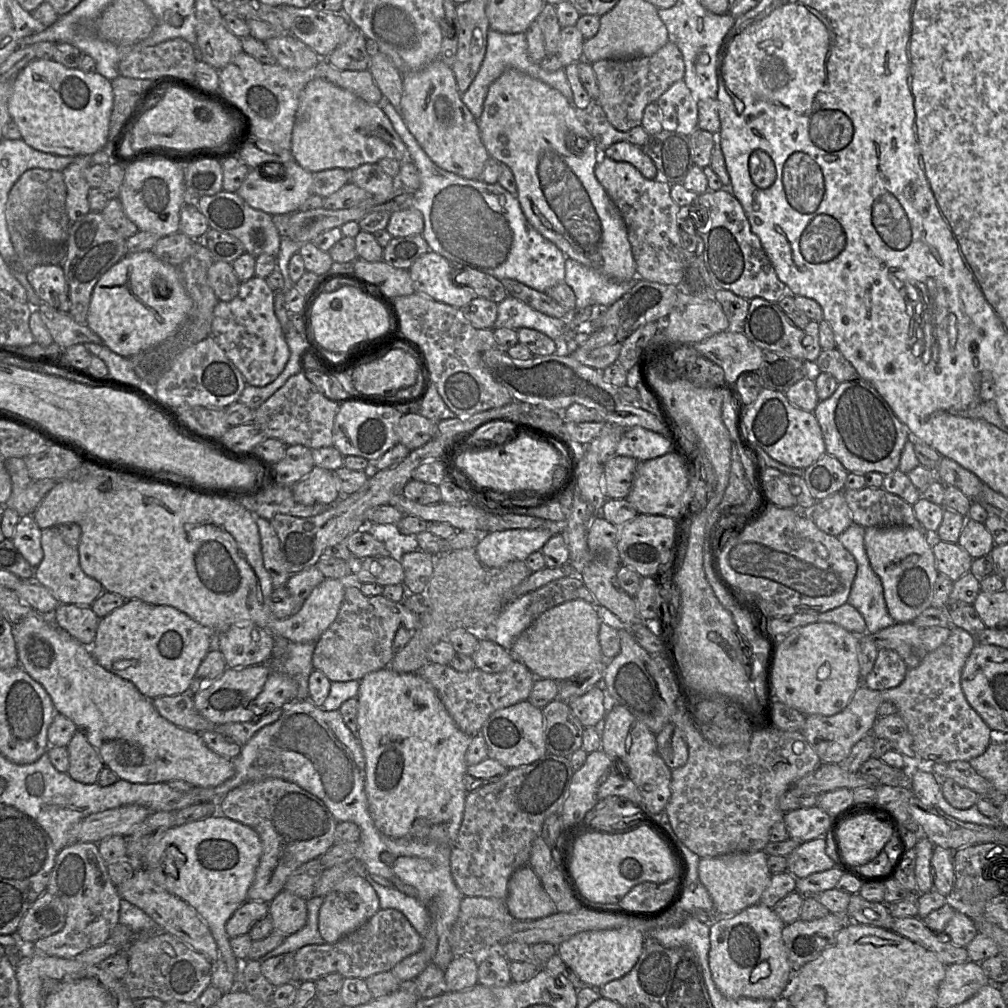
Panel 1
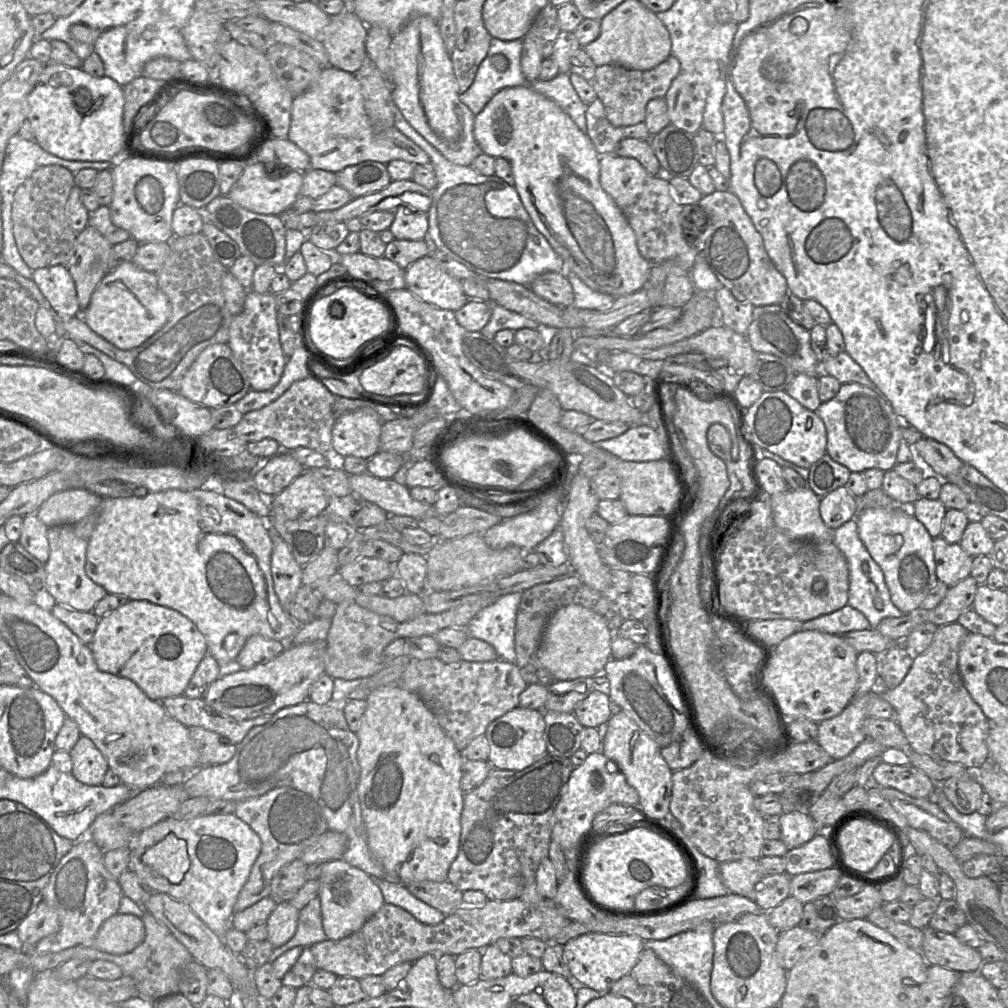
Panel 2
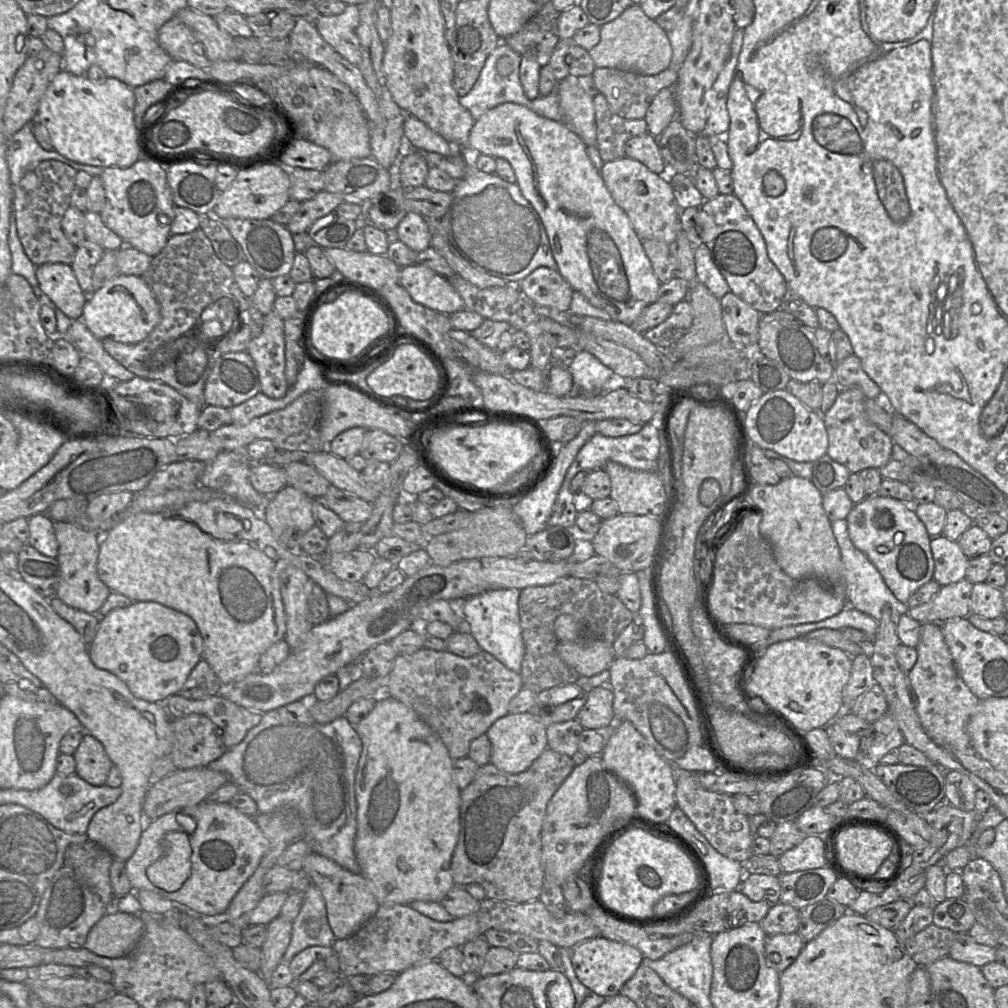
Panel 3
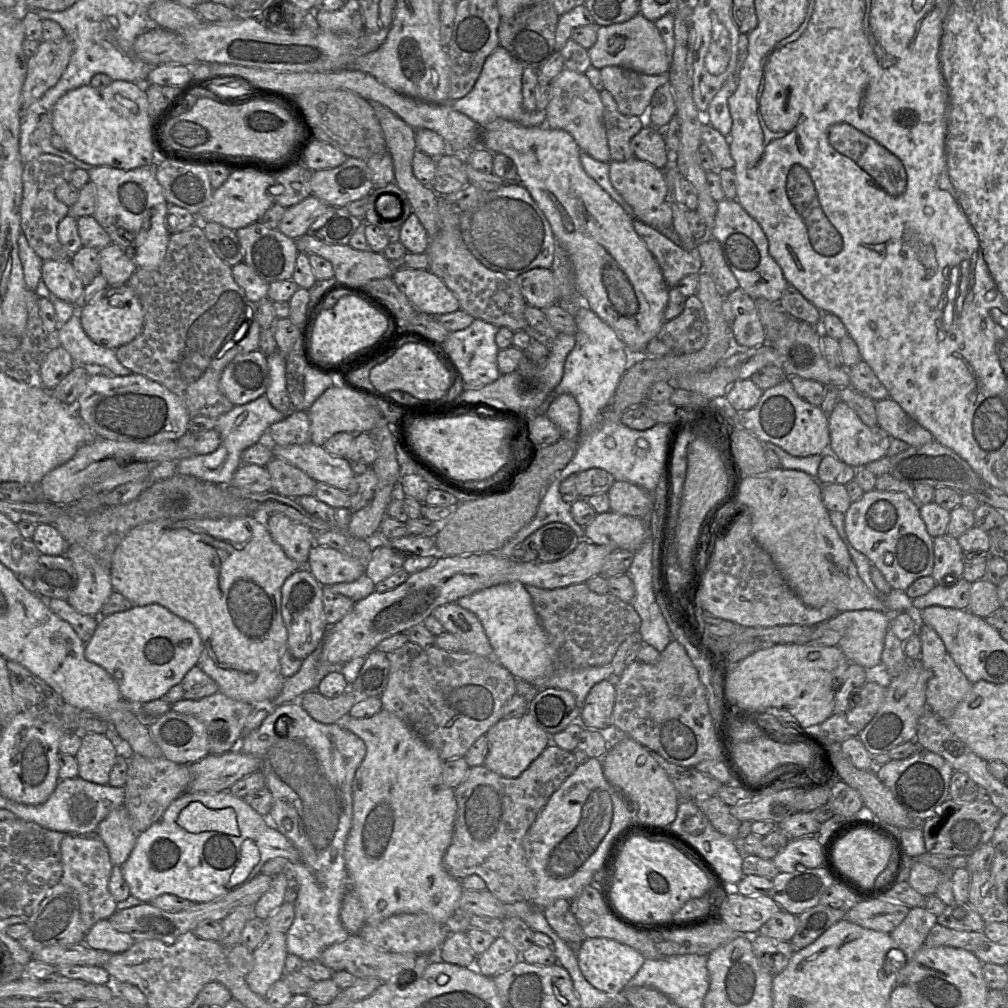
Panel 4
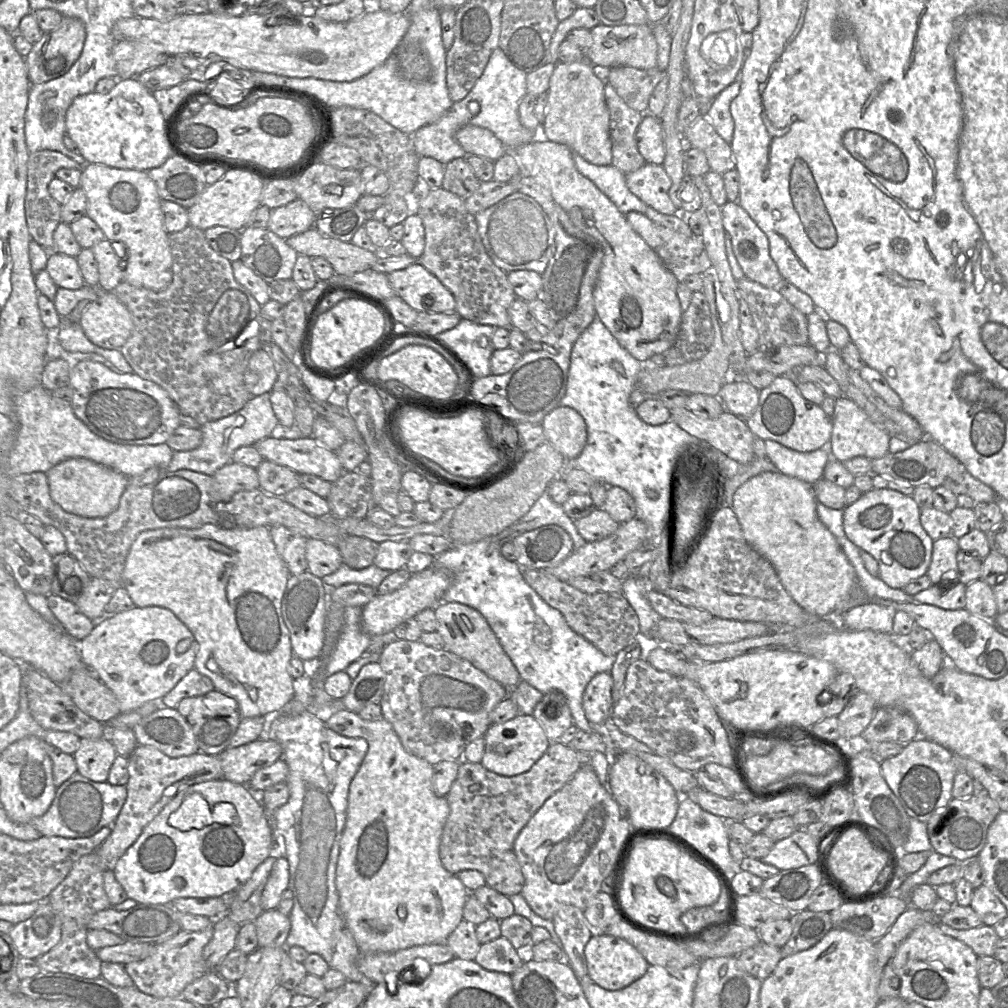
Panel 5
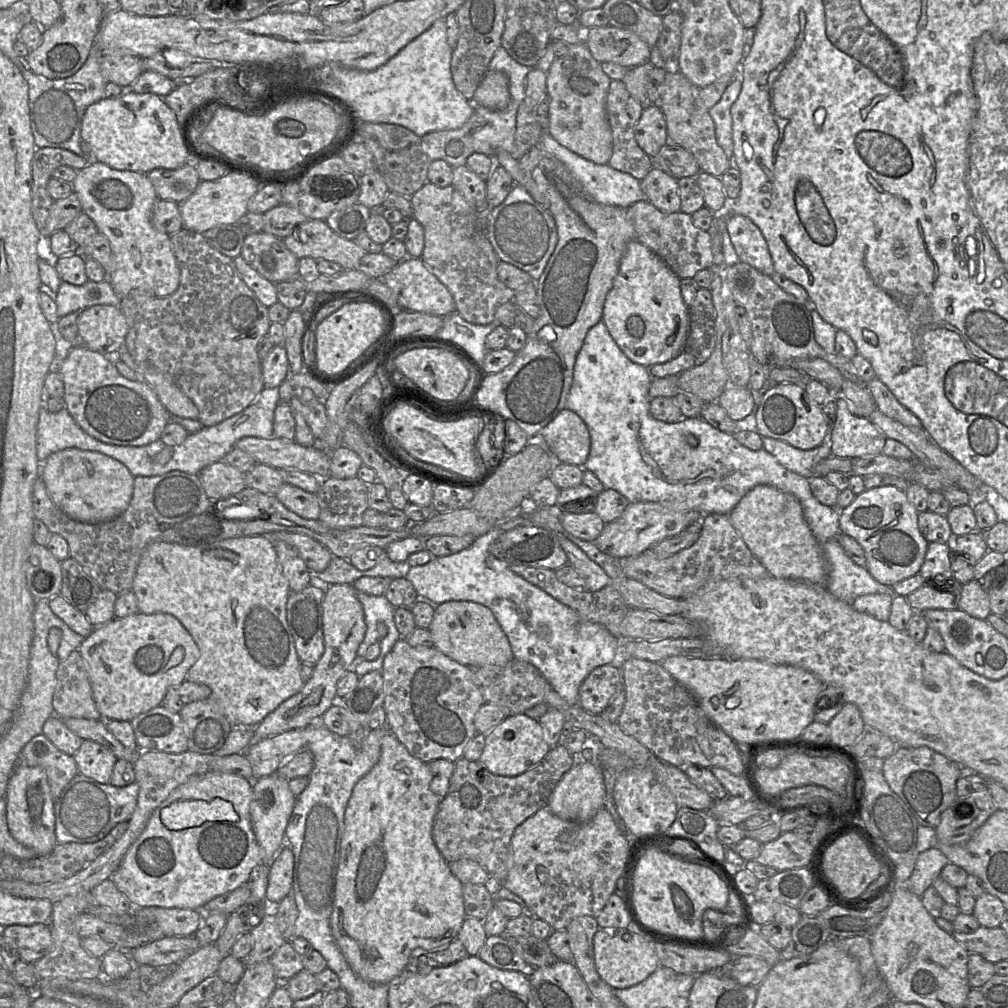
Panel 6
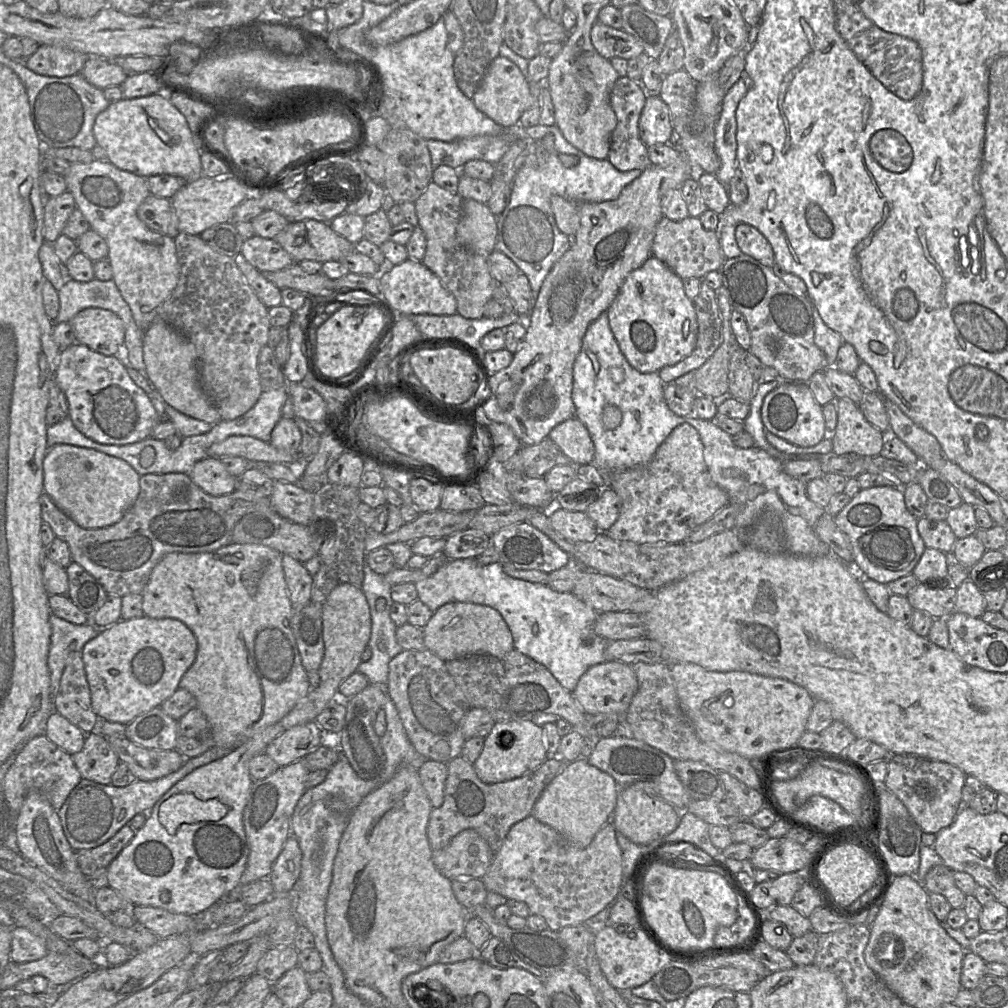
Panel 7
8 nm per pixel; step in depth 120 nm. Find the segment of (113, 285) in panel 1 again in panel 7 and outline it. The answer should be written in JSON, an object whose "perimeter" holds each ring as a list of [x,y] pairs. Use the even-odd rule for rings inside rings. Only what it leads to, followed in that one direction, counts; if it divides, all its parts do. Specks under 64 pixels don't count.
{"perimeter":[[[86,308],[77,313],[69,323],[76,342],[102,355],[114,356],[124,344],[124,323],[110,310]]]}

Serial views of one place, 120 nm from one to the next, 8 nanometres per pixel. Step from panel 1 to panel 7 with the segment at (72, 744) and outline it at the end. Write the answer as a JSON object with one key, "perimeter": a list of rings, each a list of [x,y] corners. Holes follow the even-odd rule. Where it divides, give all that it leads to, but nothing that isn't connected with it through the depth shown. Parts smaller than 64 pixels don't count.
{"perimeter":[[[99,731],[87,733],[82,750],[71,757],[82,778],[106,785],[112,784],[112,776],[120,763],[107,738]]]}

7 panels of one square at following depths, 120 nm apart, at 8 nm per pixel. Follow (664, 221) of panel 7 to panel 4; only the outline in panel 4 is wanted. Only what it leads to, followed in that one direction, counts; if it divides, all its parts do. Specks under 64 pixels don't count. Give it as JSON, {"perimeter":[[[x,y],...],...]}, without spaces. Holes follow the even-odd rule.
{"perimeter":[[[633,218],[636,233],[657,260],[669,288],[689,274],[698,274],[702,260],[697,249],[686,250],[673,243],[659,230]]]}

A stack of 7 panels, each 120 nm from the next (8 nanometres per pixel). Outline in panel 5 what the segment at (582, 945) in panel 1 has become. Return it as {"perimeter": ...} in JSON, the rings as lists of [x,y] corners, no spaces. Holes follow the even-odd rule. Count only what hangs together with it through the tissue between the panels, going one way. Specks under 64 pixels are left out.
{"perimeter":[[[606,934],[593,935],[584,954],[590,979],[609,991],[627,987],[642,977],[649,967],[634,946]]]}

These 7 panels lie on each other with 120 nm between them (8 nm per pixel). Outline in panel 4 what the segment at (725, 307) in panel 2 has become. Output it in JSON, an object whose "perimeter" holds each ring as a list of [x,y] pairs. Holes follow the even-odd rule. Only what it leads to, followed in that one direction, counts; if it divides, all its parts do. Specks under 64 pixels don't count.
{"perimeter":[[[740,287],[727,295],[727,300],[731,304],[734,319],[731,327],[733,337],[736,339],[735,348],[752,348],[765,344],[765,330],[760,321],[760,317],[754,300]]]}

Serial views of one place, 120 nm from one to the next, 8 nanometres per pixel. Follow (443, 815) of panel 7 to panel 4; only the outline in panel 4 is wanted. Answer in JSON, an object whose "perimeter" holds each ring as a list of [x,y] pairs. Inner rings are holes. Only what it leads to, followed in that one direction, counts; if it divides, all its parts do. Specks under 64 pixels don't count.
{"perimeter":[[[550,743],[528,768],[515,778],[500,776],[483,764],[470,767],[466,778],[454,789],[457,813],[452,840],[443,857],[445,870],[460,881],[472,874],[480,876],[487,889],[502,903],[532,902],[536,889],[535,876],[528,866],[522,841],[550,796],[577,765],[573,752]]]}

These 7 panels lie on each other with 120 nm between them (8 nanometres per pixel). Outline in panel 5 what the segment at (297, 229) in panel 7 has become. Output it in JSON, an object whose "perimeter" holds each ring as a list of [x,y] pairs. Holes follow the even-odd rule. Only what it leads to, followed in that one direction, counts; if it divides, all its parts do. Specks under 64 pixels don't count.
{"perimeter":[[[314,227],[295,234],[285,241],[298,254],[324,258],[337,275],[353,275],[371,269],[377,260],[376,252],[365,250],[351,242],[322,235]]]}

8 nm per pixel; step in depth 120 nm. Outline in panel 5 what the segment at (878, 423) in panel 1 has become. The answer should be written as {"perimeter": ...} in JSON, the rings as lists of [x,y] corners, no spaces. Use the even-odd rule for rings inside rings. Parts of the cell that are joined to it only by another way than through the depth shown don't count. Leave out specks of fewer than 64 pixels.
{"perimeter":[[[843,396],[836,400],[832,417],[831,455],[832,458],[845,462],[855,457],[878,459],[889,452],[890,435],[873,423],[868,415],[850,398]]]}

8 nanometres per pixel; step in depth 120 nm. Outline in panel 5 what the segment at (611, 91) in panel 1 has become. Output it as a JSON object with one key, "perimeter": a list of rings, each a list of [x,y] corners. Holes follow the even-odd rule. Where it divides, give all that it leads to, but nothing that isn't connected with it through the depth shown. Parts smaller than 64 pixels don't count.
{"perimeter":[[[617,66],[610,69],[608,83],[629,107],[646,113],[650,96],[664,74],[665,71],[657,67],[637,69],[630,66]]]}

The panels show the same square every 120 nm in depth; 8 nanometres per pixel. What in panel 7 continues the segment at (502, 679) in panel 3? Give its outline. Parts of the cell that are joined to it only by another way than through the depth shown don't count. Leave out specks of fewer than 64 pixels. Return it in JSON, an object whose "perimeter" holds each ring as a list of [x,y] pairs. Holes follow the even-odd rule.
{"perimeter":[[[426,648],[403,649],[389,662],[385,690],[398,710],[408,739],[419,754],[426,759],[444,763],[461,755],[466,741],[461,720],[471,706],[448,672],[444,660]]]}

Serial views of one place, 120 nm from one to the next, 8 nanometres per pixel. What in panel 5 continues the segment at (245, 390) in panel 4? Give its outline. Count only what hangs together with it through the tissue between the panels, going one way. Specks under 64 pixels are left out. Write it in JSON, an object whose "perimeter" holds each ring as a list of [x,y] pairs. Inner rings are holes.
{"perimeter":[[[260,348],[250,358],[244,373],[244,383],[252,397],[270,393],[276,383],[276,366],[266,349]]]}

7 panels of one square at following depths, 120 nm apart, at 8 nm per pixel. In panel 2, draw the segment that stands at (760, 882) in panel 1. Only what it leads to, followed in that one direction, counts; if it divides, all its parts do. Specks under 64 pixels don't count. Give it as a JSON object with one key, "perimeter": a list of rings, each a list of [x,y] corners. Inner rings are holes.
{"perimeter":[[[742,858],[719,865],[720,878],[730,893],[755,901],[755,885],[764,877],[758,859]]]}

